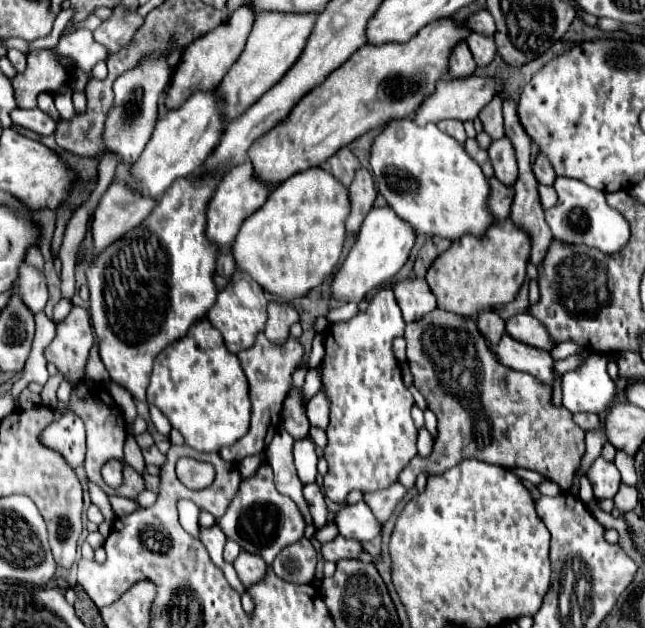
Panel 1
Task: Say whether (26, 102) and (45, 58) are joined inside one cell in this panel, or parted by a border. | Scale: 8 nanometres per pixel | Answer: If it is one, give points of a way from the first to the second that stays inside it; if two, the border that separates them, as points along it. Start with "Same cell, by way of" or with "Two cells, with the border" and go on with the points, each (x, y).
Same cell, by way of (33, 80)

